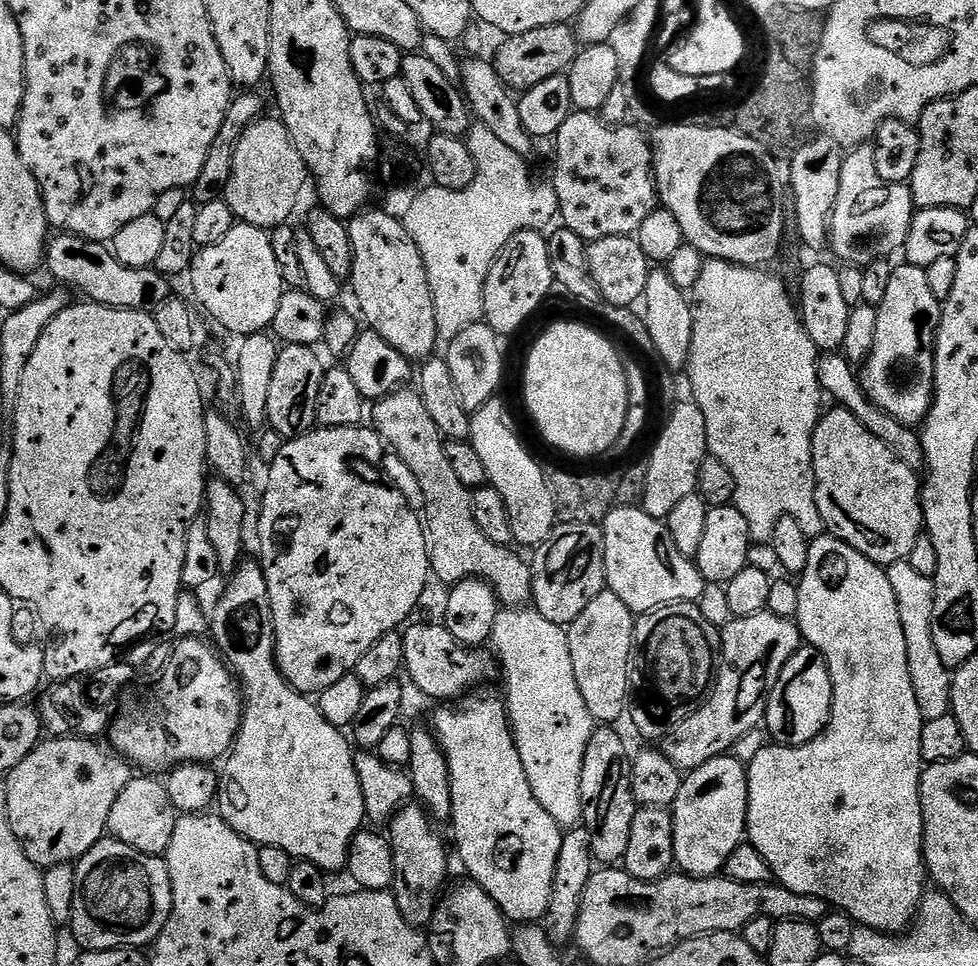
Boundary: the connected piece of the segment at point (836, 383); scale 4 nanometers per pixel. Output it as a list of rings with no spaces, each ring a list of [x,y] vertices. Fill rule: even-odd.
[[[843,354],[821,355],[818,360],[818,378],[821,389],[827,395],[829,392],[836,399],[835,403],[839,407],[850,410],[850,414],[854,414],[854,418],[858,418],[858,422],[862,422],[862,426],[866,426],[866,430],[870,430],[870,434],[874,434],[874,438],[886,442],[888,449],[902,462],[906,462],[906,466],[917,470],[925,467],[924,447],[920,441],[920,432],[915,427],[898,422],[890,414],[886,414],[870,402],[868,395],[860,389],[860,377],[857,369],[849,362],[847,356]]]

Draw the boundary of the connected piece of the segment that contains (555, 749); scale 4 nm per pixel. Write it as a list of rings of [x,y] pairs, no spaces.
[[[501,607],[494,618],[491,647],[496,647],[500,655],[500,664],[506,684],[504,693],[505,707],[508,709],[509,727],[513,730],[516,749],[526,771],[530,790],[534,790],[534,798],[542,805],[542,810],[560,824],[561,829],[577,827],[581,823],[582,810],[582,762],[585,760],[586,746],[596,729],[596,721],[583,701],[582,692],[578,689],[574,664],[570,657],[568,633],[565,625],[549,622],[536,612],[535,607],[519,608]]]

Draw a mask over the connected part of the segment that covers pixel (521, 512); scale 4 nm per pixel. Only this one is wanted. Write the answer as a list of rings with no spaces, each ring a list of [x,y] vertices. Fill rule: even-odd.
[[[500,398],[486,401],[480,409],[471,413],[471,417],[472,445],[482,458],[482,466],[486,466],[488,484],[496,488],[506,502],[506,514],[510,514],[513,541],[517,545],[520,543],[539,546],[558,523],[545,469],[536,465],[535,458],[524,449],[523,442],[508,425],[508,416],[504,413],[504,404]]]

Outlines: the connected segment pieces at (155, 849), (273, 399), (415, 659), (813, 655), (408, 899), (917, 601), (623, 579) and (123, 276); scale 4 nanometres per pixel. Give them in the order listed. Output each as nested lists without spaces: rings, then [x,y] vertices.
[[[140,774],[128,783],[126,790],[118,794],[114,810],[110,810],[108,832],[111,839],[122,842],[142,854],[163,857],[170,846],[170,838],[174,838],[178,811],[170,800],[165,785],[156,780],[159,779],[148,774]]]
[[[286,344],[276,353],[274,378],[270,378],[270,394],[266,397],[266,424],[285,438],[303,436],[316,424],[318,390],[326,371],[326,364],[320,361],[321,353],[316,351],[307,344]]]
[[[443,623],[412,624],[403,629],[404,666],[412,684],[424,696],[436,702],[452,702],[475,689],[488,676],[488,660],[483,651],[465,648],[448,633]]]
[[[801,646],[782,670],[768,695],[766,732],[777,745],[791,746],[810,742],[827,726],[832,716],[832,683],[824,655],[817,648]]]
[[[416,802],[401,808],[386,828],[388,841],[392,844],[396,871],[390,891],[396,897],[402,918],[406,918],[406,922],[418,929],[430,924],[446,884],[444,875],[448,872],[448,852],[444,849],[443,838],[436,831],[437,825]]]
[[[899,560],[887,565],[890,586],[894,586],[894,598],[898,598],[898,618],[902,618],[902,634],[906,634],[906,658],[910,666],[910,682],[914,682],[914,698],[918,698],[918,710],[922,710],[925,720],[942,718],[952,711],[952,672],[942,662],[938,646],[934,646],[932,623],[934,622],[934,594],[936,581],[926,574],[918,574],[907,560]]]
[[[613,507],[602,521],[604,534],[604,579],[607,591],[618,594],[622,602],[634,614],[653,612],[655,608],[664,608],[667,604],[687,604],[700,602],[706,589],[704,575],[689,557],[678,554],[678,546],[668,533],[665,521],[655,520],[644,512],[643,507]]]
[[[56,234],[49,239],[46,245],[46,269],[57,280],[57,285],[65,289],[74,290],[77,288],[81,292],[81,297],[87,298],[91,303],[101,304],[107,308],[121,308],[122,310],[134,310],[143,312],[145,310],[155,310],[159,304],[170,299],[168,292],[169,277],[157,272],[155,267],[135,268],[134,266],[122,266],[118,258],[112,254],[111,247],[95,240],[83,240],[81,236],[71,234]]]

